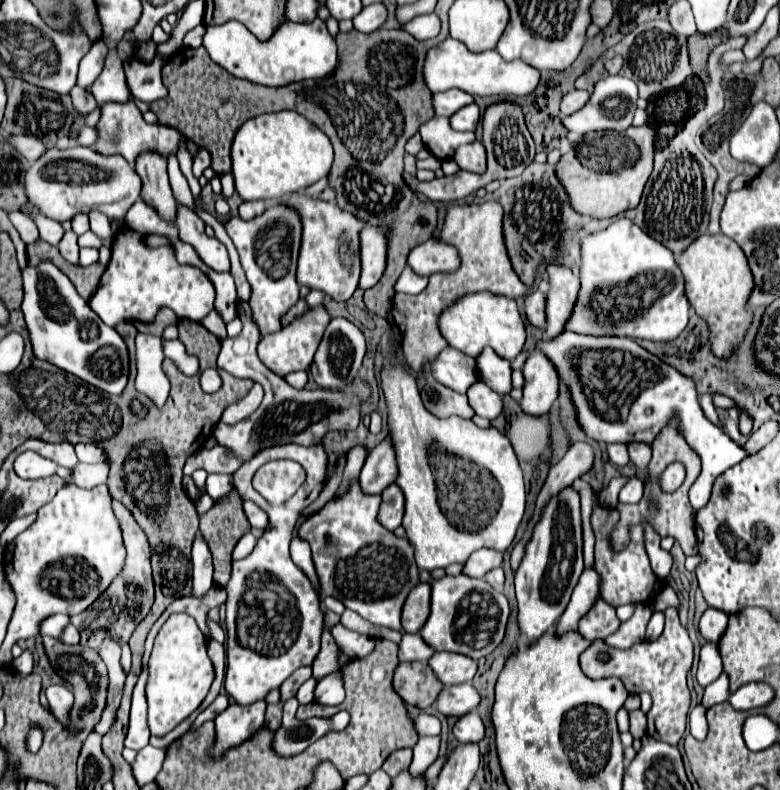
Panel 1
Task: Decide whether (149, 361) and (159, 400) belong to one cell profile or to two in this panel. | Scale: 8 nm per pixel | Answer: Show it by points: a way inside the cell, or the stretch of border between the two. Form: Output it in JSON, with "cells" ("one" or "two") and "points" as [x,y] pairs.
{"cells":"one","points":[[151,381]]}

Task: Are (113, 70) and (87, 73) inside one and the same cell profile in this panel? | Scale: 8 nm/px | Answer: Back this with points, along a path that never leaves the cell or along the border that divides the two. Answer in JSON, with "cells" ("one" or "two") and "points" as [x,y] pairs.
{"cells":"two","points":[[91,87],[103,71],[104,61],[109,50]]}

